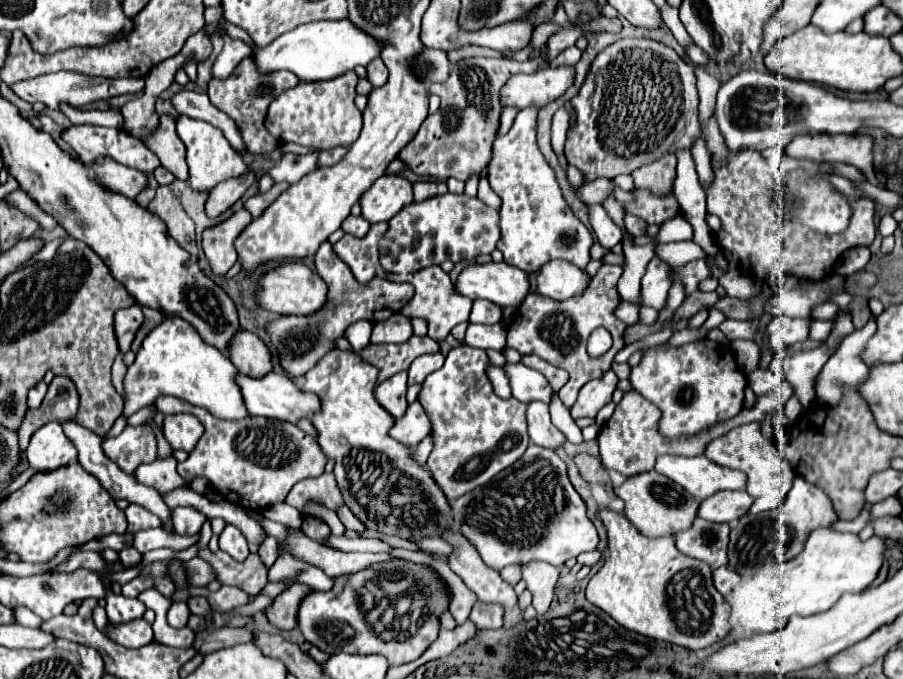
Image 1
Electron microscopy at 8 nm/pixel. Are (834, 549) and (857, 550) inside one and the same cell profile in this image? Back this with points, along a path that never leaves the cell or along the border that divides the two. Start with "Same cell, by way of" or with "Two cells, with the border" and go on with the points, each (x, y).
Same cell, by way of (846, 546)

